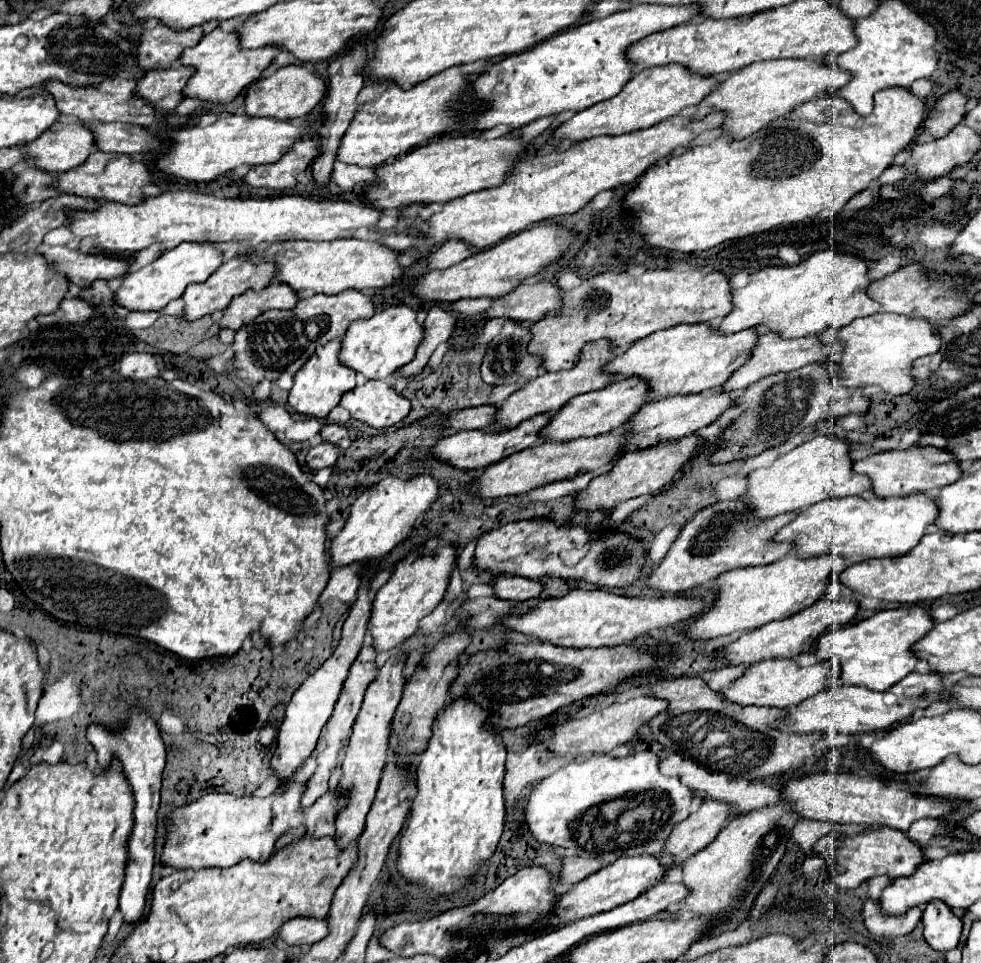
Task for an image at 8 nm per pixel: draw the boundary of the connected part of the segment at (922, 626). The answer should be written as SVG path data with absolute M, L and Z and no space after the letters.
M902 606L894 610L880 610L874 616L860 620L858 624L830 628L818 638L814 654L818 660L830 660L836 664L832 674L834 686L864 686L876 692L884 692L904 676L908 676L916 666L916 656L912 656L912 644L920 640L934 626L928 608L922 606Z

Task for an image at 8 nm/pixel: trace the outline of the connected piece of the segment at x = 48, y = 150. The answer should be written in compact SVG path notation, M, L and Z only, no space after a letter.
M74 120L52 124L36 140L24 144L24 148L32 166L42 168L44 172L62 174L84 164L96 150L96 144L88 128Z

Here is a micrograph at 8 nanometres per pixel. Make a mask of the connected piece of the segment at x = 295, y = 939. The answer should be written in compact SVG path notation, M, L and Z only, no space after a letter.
M292 918L280 928L278 942L288 946L304 946L322 940L328 934L328 922L316 918Z

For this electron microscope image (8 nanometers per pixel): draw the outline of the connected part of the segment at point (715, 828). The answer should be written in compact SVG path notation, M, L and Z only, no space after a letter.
M706 798L702 806L696 812L692 812L686 820L676 824L672 834L664 840L662 850L656 854L660 866L670 870L688 860L692 854L704 848L704 844L716 838L716 834L720 832L720 828L724 828L728 818L730 808L726 802Z

